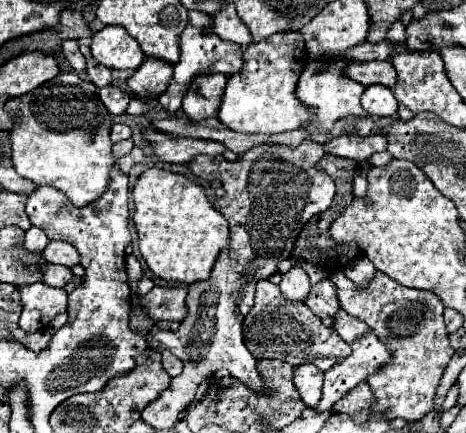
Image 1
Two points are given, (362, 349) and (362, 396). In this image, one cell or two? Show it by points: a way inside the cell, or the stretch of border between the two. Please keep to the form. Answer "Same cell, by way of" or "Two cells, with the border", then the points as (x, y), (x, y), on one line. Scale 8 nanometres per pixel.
Two cells, with the border (333, 408), (349, 390), (354, 389), (361, 382), (367, 381)

